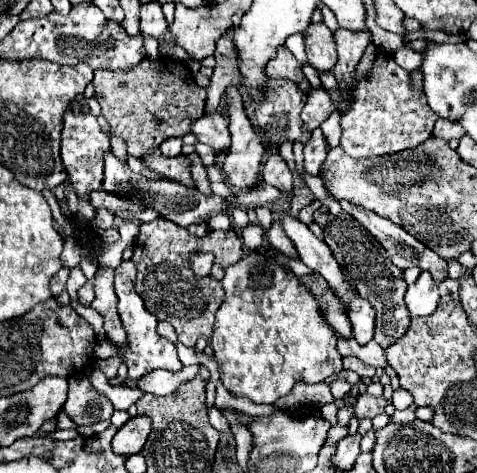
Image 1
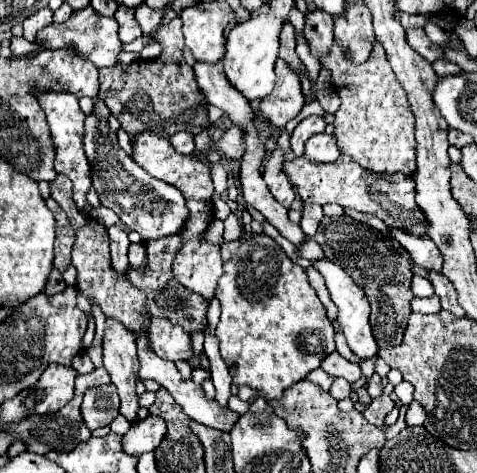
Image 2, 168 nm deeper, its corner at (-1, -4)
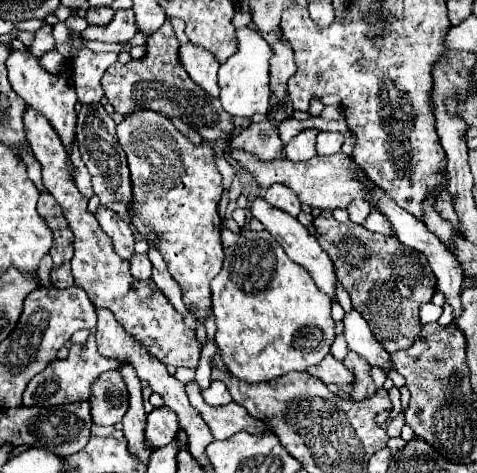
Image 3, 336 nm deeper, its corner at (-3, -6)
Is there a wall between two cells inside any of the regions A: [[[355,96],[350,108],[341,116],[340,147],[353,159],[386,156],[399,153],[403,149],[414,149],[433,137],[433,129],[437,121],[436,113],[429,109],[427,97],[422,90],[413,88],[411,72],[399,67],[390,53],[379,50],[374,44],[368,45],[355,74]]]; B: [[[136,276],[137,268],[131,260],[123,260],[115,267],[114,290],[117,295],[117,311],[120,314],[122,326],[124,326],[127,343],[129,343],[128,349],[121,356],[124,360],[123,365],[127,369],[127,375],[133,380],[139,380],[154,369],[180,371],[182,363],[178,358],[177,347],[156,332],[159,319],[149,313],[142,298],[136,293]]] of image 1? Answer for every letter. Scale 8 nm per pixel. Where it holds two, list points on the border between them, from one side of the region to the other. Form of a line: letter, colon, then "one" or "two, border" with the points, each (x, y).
A: one
B: one

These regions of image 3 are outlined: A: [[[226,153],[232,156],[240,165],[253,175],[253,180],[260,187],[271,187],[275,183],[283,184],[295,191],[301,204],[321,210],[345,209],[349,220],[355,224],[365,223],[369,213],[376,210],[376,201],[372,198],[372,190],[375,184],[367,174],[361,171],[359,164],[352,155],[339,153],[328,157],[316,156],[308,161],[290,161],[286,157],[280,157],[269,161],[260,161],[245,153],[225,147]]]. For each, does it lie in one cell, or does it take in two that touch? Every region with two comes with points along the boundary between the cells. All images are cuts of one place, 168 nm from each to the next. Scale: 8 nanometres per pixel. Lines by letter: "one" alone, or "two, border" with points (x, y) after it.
A: two, border (345, 209), (356, 198), (362, 198), (372, 209)

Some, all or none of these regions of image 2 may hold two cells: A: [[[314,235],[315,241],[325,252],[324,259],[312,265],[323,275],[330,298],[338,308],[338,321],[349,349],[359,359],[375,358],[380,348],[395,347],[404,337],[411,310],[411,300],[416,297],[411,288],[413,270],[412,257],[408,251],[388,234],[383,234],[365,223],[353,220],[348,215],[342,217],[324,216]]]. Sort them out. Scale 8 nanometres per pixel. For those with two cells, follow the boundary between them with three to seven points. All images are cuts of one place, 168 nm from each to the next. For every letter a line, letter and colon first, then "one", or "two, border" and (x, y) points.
A: two, border (325, 258), (336, 263), (362, 289), (369, 303), (369, 323), (372, 336), (379, 348)

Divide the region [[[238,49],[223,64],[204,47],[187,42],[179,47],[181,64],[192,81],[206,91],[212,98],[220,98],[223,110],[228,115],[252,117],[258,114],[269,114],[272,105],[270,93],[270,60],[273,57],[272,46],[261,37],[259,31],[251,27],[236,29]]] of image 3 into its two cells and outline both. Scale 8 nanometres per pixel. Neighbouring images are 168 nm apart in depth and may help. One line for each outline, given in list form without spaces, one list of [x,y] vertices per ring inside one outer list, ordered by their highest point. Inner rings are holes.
[[[251,27],[236,29],[238,49],[225,63],[220,64],[218,83],[220,102],[228,115],[252,117],[258,114],[269,114],[272,105],[270,93],[270,60],[273,57],[272,46],[261,37],[259,31]]]
[[[187,42],[179,47],[181,64],[192,81],[212,98],[220,98],[218,83],[219,61],[204,47]]]

